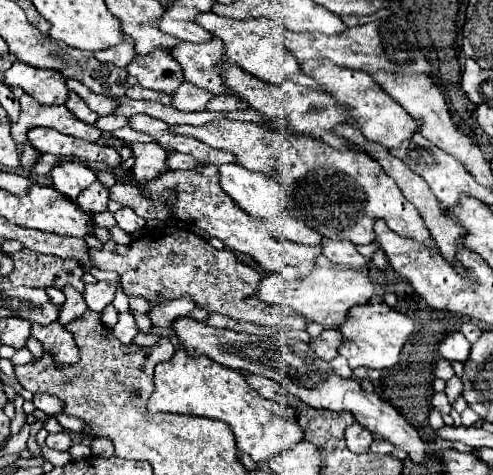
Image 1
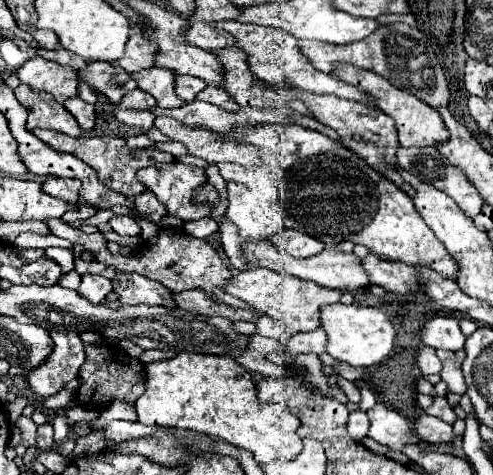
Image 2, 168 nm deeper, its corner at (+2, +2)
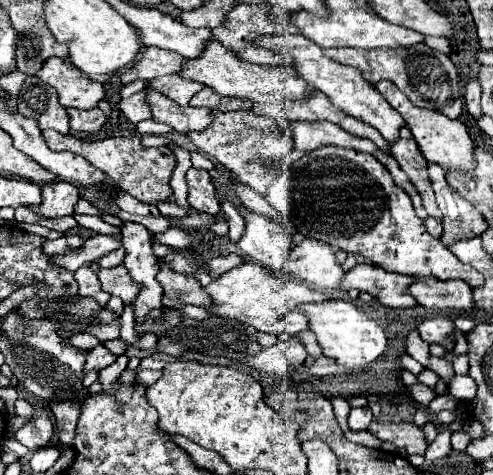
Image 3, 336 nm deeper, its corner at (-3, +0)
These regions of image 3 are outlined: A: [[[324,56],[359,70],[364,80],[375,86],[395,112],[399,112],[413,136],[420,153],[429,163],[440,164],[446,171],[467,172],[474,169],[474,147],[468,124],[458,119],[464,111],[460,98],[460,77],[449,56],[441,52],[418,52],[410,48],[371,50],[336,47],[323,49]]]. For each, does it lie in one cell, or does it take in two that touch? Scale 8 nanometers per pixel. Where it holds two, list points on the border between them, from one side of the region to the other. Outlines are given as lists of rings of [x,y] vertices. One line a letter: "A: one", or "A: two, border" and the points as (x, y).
A: two, border (373, 85), (381, 80), (388, 80), (414, 104), (440, 111), (444, 115), (457, 119)

